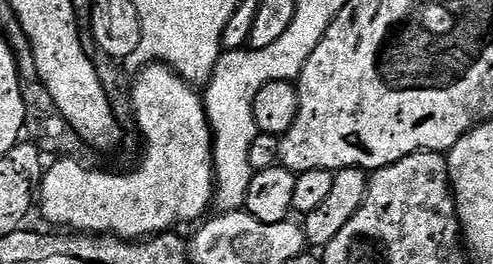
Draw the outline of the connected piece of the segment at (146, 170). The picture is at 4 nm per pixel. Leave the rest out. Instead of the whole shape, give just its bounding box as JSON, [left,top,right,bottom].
[39,64,215,240]

